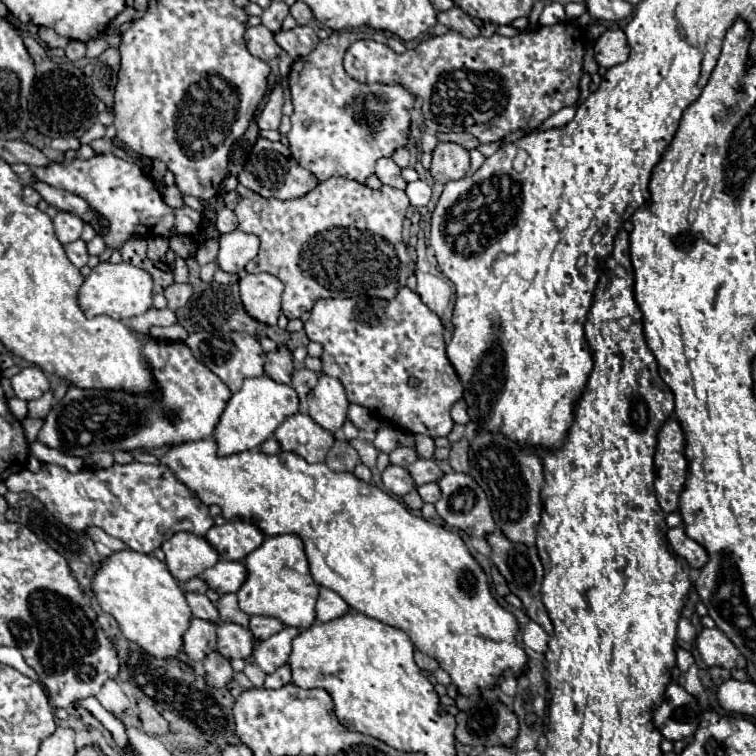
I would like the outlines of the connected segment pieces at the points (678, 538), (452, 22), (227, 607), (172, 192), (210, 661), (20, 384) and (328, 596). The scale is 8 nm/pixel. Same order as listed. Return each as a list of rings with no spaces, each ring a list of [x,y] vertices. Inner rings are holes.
[[[682,526],[668,530],[668,542],[672,550],[682,556],[692,568],[702,568],[708,562],[708,552],[696,540],[688,538]]]
[[[454,6],[452,10],[440,12],[440,14],[438,14],[438,22],[446,24],[450,30],[460,32],[464,38],[476,38],[476,36],[480,36],[480,28],[470,20],[470,16],[468,16],[466,12],[464,12],[462,8],[458,8],[458,6]]]
[[[224,594],[218,600],[218,612],[220,612],[222,622],[234,622],[234,624],[248,628],[248,614],[240,610],[236,594]]]
[[[166,186],[166,190],[164,190],[164,200],[170,204],[170,206],[174,206],[174,208],[178,208],[178,206],[182,206],[182,196],[180,196],[180,190],[176,188],[176,186]]]
[[[210,652],[204,658],[204,678],[208,684],[212,686],[224,686],[232,680],[234,670],[230,666],[228,658],[222,658],[222,654],[218,652]]]
[[[28,366],[12,378],[12,388],[14,388],[18,398],[28,402],[28,400],[42,398],[42,394],[50,390],[50,382],[48,382],[48,378],[44,376],[44,372],[40,368]]]
[[[320,586],[320,598],[316,604],[316,620],[318,622],[332,622],[334,618],[340,618],[342,614],[348,614],[348,604],[332,590]]]

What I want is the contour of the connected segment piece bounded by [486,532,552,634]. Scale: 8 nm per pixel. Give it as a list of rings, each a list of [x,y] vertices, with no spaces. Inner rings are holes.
[[[492,532],[492,534],[486,536],[486,540],[488,540],[490,550],[492,550],[490,560],[500,570],[500,574],[506,578],[508,588],[512,590],[512,594],[516,594],[522,600],[528,616],[534,622],[538,622],[548,634],[552,634],[552,622],[548,618],[548,612],[544,608],[544,604],[542,604],[542,598],[540,598],[540,584],[542,584],[544,572],[542,572],[542,562],[538,558],[536,548],[534,546],[526,546],[522,542],[510,542],[502,532]]]

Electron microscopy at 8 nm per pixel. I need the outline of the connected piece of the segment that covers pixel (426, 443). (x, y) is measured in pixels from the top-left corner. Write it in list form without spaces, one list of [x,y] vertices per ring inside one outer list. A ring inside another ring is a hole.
[[[414,434],[416,438],[416,450],[422,458],[434,458],[434,438],[424,434]]]

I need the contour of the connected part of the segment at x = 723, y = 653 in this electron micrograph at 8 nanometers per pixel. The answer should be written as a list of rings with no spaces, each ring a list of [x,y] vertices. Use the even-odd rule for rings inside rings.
[[[704,628],[696,638],[696,646],[708,666],[722,666],[728,670],[746,666],[746,658],[718,628]]]

